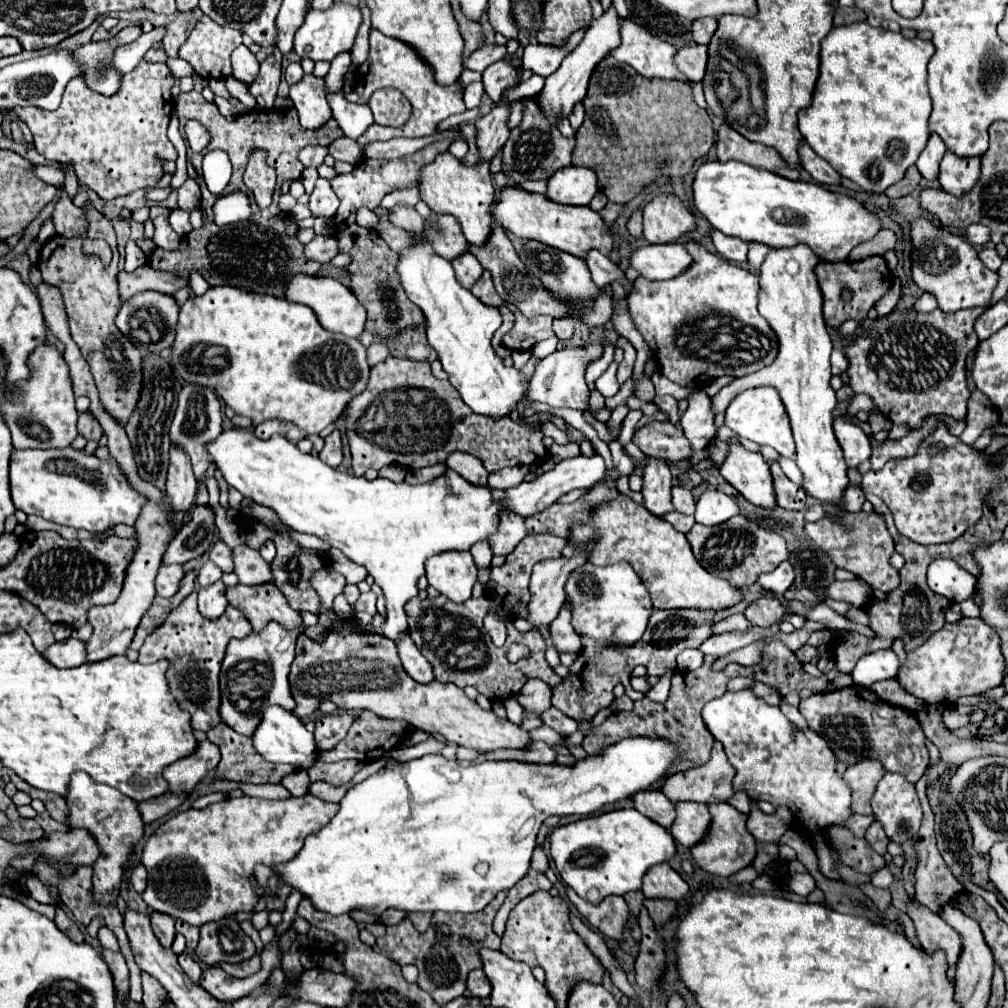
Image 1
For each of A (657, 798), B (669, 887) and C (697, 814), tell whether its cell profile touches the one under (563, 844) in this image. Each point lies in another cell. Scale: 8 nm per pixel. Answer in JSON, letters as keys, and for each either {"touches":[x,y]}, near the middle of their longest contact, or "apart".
{"A":{"touches":[650,818]},"B":{"touches":[647,871]},"C":{"touches":[671,835]}}

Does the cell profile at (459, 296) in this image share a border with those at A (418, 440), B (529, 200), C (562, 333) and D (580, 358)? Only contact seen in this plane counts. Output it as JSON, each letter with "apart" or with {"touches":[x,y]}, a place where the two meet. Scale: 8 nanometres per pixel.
{"A":{"touches":[472,408]},"B":"apart","C":"apart","D":{"touches":[527,391]}}

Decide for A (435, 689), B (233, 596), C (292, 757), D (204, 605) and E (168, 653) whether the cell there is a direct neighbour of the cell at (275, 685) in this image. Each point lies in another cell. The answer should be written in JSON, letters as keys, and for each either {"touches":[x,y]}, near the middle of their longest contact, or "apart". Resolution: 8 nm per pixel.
{"A":{"touches":[289,673]},"B":{"touches":[279,624]},"C":{"touches":[263,713]},"D":"apart","E":{"touches":[220,670]}}

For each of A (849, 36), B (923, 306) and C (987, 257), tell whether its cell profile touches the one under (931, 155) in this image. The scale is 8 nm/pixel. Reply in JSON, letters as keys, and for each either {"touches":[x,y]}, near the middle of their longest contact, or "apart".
{"A":{"touches":[923,149]},"B":"apart","C":"apart"}

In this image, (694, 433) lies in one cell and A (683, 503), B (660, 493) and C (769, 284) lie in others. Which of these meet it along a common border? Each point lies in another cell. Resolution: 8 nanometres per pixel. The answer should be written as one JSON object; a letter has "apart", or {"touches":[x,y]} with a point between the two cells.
{"A":"apart","B":"apart","C":{"touches":[712,406]}}

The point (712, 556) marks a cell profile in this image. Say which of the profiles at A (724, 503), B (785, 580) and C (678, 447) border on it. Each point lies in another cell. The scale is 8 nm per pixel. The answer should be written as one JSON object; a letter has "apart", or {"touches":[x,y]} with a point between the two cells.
{"A":{"touches":[720,522]},"B":{"touches":[769,571]},"C":"apart"}

